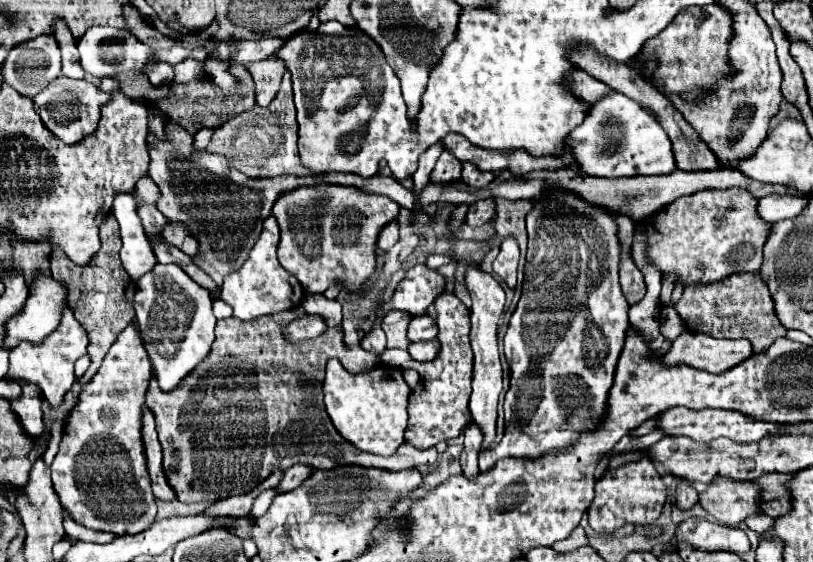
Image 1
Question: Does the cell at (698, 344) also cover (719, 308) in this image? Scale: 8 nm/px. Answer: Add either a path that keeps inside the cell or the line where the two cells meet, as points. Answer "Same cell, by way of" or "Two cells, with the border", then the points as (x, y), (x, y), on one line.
Two cells, with the border (686, 330), (691, 333), (700, 333), (703, 335), (708, 335), (709, 337), (714, 337), (715, 339), (748, 339), (754, 354)

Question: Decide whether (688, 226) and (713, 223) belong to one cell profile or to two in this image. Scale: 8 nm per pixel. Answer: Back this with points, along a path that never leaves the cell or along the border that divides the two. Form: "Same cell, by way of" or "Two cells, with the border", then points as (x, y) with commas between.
Same cell, by way of (693, 225)

